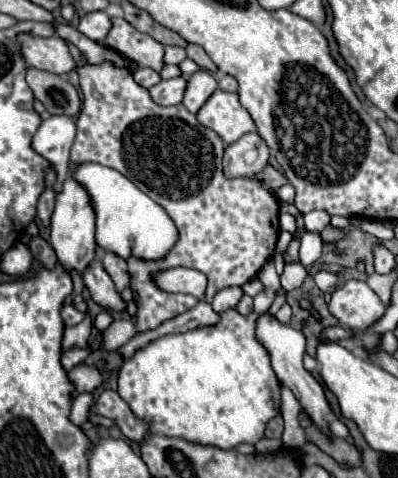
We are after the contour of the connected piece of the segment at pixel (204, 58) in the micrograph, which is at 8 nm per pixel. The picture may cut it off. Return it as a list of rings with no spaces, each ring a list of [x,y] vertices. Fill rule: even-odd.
[[[189,44],[187,48],[187,54],[189,54],[189,58],[193,60],[193,62],[197,62],[199,64],[199,68],[203,68],[203,70],[207,70],[207,72],[213,72],[213,74],[217,74],[217,66],[213,64],[213,60],[205,54],[205,50],[201,48],[201,46],[197,46],[197,44]]]

